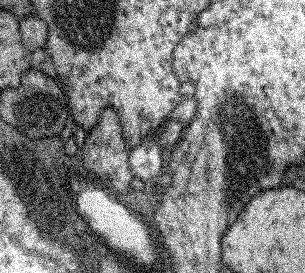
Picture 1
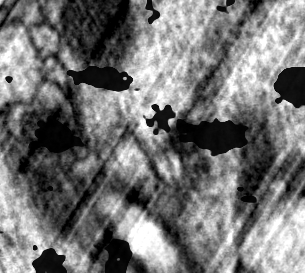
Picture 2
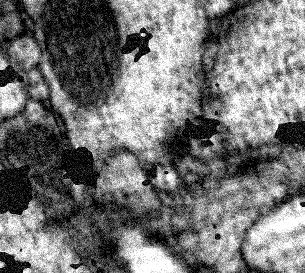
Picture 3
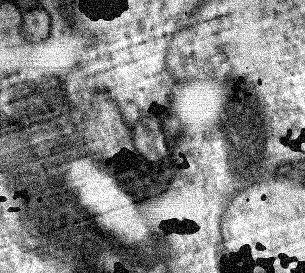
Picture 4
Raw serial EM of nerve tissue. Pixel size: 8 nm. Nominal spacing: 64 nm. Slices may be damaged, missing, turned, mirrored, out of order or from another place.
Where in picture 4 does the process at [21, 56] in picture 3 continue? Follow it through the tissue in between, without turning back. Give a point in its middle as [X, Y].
[36, 25]

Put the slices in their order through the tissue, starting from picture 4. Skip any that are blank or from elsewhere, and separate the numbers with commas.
4, 1, 2, 3

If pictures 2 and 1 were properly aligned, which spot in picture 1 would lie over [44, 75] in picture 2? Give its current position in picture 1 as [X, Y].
[34, 66]

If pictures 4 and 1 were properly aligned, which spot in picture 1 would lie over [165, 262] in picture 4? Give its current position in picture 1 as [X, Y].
[164, 272]

